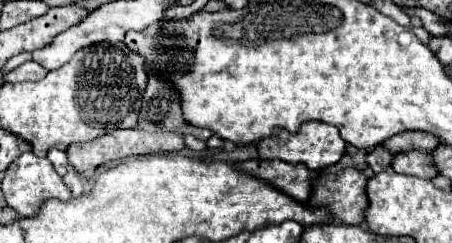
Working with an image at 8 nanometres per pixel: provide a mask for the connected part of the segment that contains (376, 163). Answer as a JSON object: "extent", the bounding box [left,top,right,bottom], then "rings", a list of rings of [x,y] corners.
{"extent":[366,147,392,173],"rings":[[[374,147],[372,151],[368,151],[368,157],[366,157],[366,163],[374,173],[386,171],[390,167],[390,161],[392,161],[392,153],[382,147]]]}

